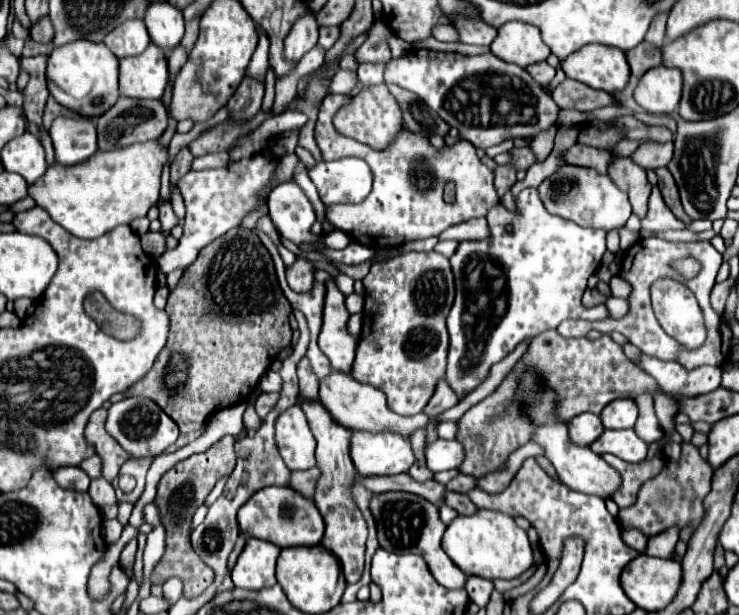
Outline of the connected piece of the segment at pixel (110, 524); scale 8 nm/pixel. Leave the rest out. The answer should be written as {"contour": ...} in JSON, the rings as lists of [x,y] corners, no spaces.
{"contour":[[[117,519],[105,520],[103,522],[104,539],[107,544],[116,542],[121,536],[122,525]]]}

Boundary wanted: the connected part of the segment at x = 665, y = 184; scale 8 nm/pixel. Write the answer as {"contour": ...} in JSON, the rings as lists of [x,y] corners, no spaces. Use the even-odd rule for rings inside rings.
{"contour":[[[659,168],[659,170],[655,170],[655,174],[657,174],[657,178],[659,178],[659,190],[661,190],[663,200],[665,200],[665,204],[669,206],[669,210],[671,210],[681,222],[689,224],[691,218],[685,214],[685,210],[683,210],[683,206],[681,206],[679,190],[677,190],[677,184],[675,184],[671,172],[669,172],[667,168]]]}

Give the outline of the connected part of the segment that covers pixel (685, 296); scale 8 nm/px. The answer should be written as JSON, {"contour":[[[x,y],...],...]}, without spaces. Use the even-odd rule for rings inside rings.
{"contour":[[[657,280],[651,288],[651,300],[667,334],[681,338],[679,342],[687,348],[699,348],[705,342],[703,314],[689,288],[675,280]]]}

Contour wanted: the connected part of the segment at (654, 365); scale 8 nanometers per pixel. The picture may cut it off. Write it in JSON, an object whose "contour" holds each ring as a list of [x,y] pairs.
{"contour":[[[639,354],[639,368],[651,374],[667,394],[699,396],[721,384],[721,368],[695,368],[687,372],[679,362],[667,362],[647,354]]]}

